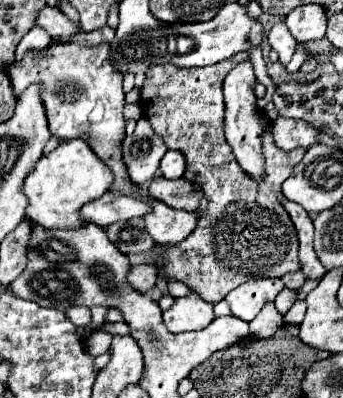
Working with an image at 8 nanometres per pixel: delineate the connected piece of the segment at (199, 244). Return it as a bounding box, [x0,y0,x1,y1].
[141,53,305,303]

